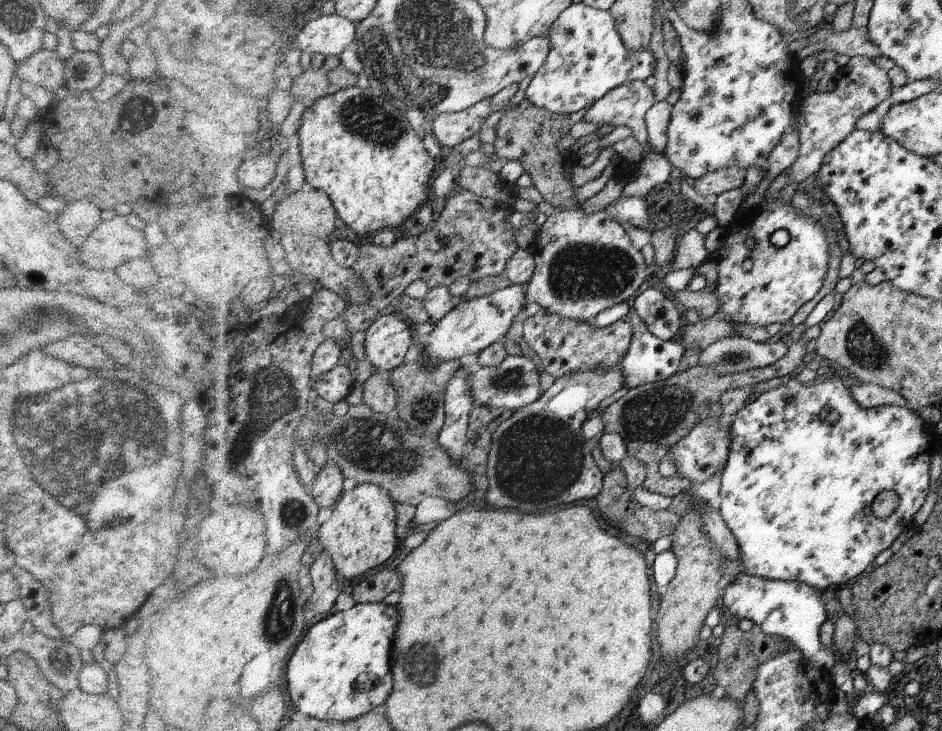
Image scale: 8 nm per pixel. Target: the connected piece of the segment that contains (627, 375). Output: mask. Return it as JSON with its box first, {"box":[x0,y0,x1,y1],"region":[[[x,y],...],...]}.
{"box":[623,320,685,391],"region":[[[635,320],[635,332],[628,351],[623,356],[624,391],[644,385],[666,380],[679,369],[679,362],[685,350],[674,340],[665,341],[654,336],[642,320]]]}

